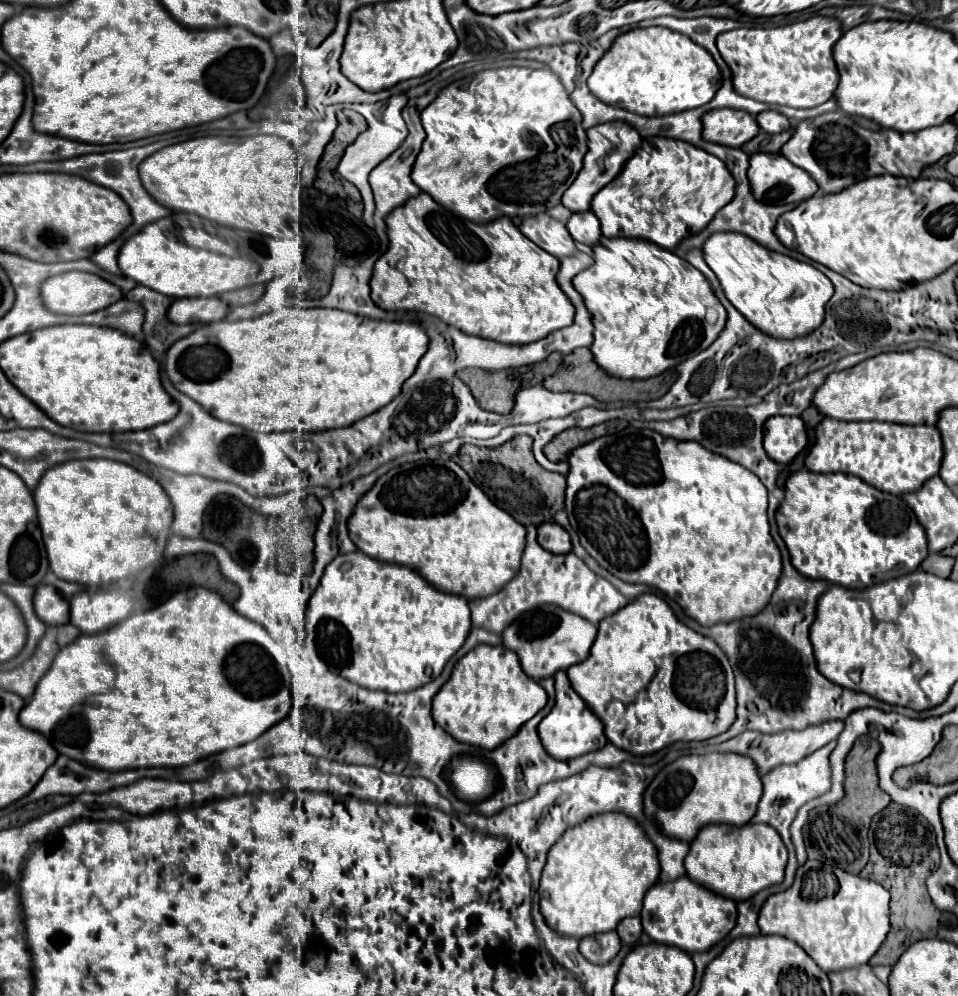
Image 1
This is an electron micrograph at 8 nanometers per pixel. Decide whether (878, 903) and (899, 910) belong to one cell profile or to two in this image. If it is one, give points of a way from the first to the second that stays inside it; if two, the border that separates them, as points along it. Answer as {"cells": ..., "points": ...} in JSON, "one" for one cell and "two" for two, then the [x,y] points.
{"cells":"two","points":[[859,875],[879,882],[891,896],[889,905],[890,929],[888,935],[882,942],[880,949],[872,956],[868,963]]}

